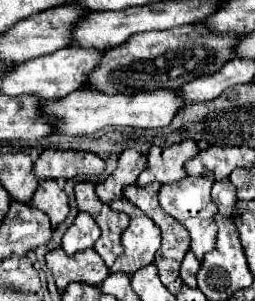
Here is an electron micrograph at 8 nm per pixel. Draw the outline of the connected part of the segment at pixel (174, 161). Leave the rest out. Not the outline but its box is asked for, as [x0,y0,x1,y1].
[137,139,199,185]

